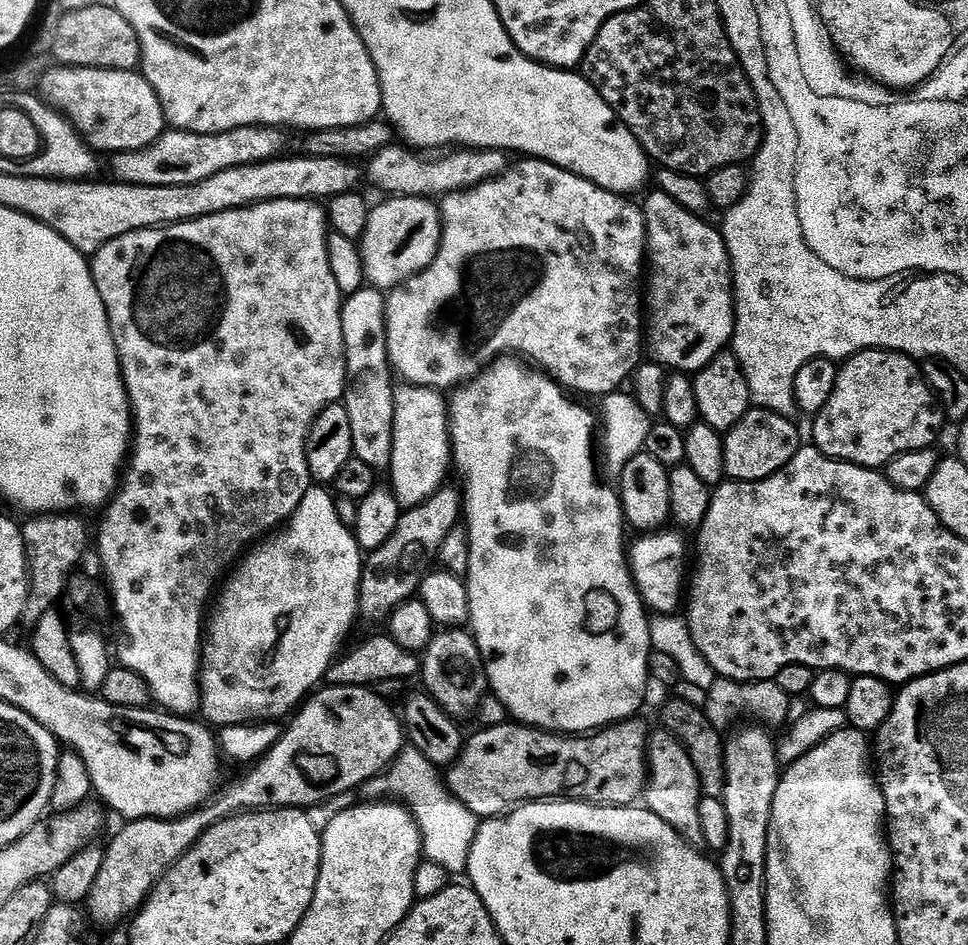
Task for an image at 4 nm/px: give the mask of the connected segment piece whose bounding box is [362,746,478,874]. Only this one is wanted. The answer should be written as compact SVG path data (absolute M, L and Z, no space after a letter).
M408 746L388 765L386 771L367 780L362 786L363 799L380 802L391 798L412 813L420 828L422 852L427 859L438 862L449 874L467 873L472 843L476 837L478 818L464 804L453 799L445 783L437 776L438 768L413 746Z

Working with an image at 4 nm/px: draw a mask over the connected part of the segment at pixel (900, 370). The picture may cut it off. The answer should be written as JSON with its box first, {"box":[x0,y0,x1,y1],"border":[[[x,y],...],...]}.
{"box":[811,348,946,469],"border":[[[868,348],[839,365],[826,406],[815,413],[811,443],[833,460],[883,469],[903,452],[931,448],[946,417],[924,380],[921,365],[905,352]]]}

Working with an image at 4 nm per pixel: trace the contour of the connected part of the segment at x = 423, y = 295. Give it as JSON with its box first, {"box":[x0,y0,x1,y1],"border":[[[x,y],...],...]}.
{"box":[386,158,646,398],"border":[[[524,158],[521,161],[521,164],[515,163],[495,180],[488,180],[466,192],[454,192],[443,197],[440,248],[435,258],[428,268],[417,272],[410,280],[397,287],[386,300],[388,362],[391,371],[397,377],[400,375],[404,382],[418,388],[455,389],[480,376],[482,370],[493,362],[507,357],[504,356],[507,352],[517,352],[518,355],[533,360],[541,373],[547,374],[569,393],[581,392],[584,396],[603,398],[617,391],[621,387],[620,383],[635,373],[642,360],[642,273],[646,268],[643,211],[628,201],[631,199],[599,188],[597,184],[554,166],[547,160]]]}

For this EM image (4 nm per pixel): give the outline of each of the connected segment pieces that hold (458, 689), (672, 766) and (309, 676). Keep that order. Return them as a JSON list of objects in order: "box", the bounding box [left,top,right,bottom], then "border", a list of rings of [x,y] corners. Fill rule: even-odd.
[{"box":[422,626,486,718],"border":[[[448,626],[443,630],[433,631],[432,640],[422,653],[423,676],[423,691],[453,718],[461,718],[485,699],[486,677],[480,648],[476,644],[476,637],[463,627]]]},{"box":[642,731,708,848],"border":[[[653,731],[646,747],[646,783],[643,785],[642,800],[646,807],[658,818],[674,828],[676,833],[691,848],[708,848],[706,838],[702,838],[702,822],[698,819],[698,806],[701,798],[700,779],[694,770],[694,762],[686,750],[676,741],[676,737],[663,731]]]},{"box":[200,486,364,726],"border":[[[322,486],[309,487],[291,519],[287,521],[286,527],[268,538],[273,538],[273,540],[265,539],[259,546],[253,547],[250,554],[245,555],[239,561],[238,567],[235,569],[235,572],[237,571],[236,577],[228,585],[226,585],[227,583],[223,585],[223,588],[225,587],[224,593],[222,593],[223,588],[219,593],[219,596],[221,595],[220,605],[217,606],[216,613],[213,616],[211,613],[210,623],[206,628],[206,639],[202,644],[203,672],[200,678],[202,713],[204,712],[205,718],[203,717],[203,719],[209,725],[227,726],[230,724],[272,722],[280,718],[276,716],[286,715],[285,717],[287,717],[323,681],[339,653],[338,648],[342,640],[347,636],[356,616],[358,617],[360,576],[364,558],[362,552],[360,556],[360,548],[351,534],[352,530],[344,525],[337,516],[335,497],[333,495],[331,497],[327,492],[328,490]]]}]

